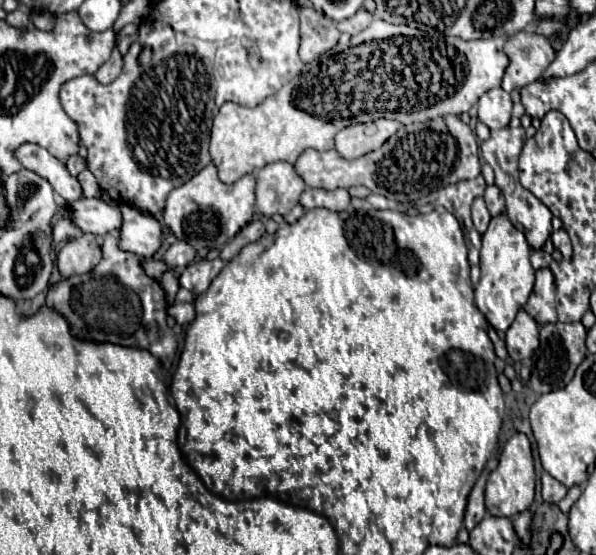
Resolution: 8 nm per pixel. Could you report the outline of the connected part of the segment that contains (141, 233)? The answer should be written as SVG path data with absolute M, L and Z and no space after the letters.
M121 205L123 227L119 235L119 247L131 251L139 257L153 257L163 241L163 227L151 215L143 213L131 205Z

